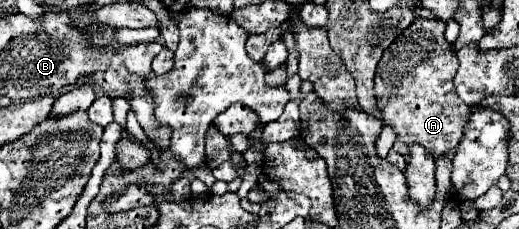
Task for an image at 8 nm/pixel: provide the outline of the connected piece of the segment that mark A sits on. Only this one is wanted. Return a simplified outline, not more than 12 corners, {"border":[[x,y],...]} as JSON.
{"border":[[416,19],[374,79],[394,151],[432,157],[462,139],[446,23]]}

